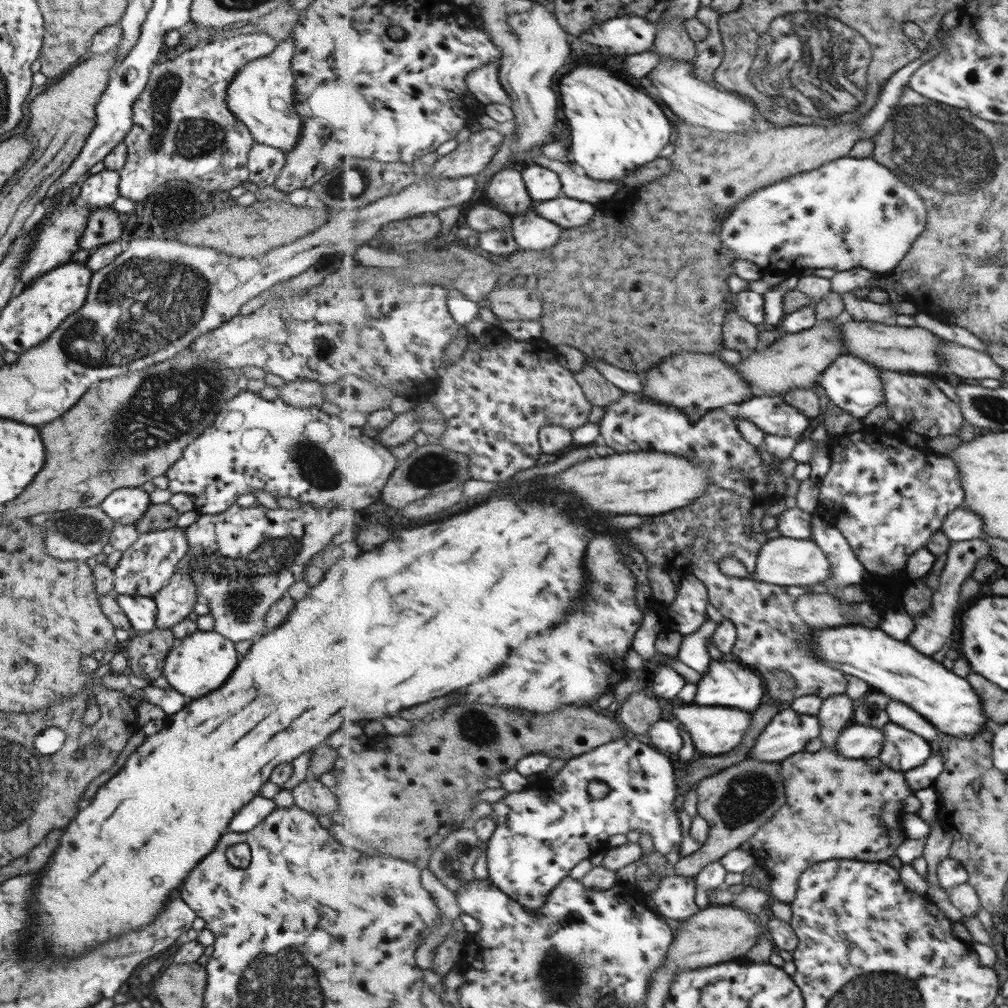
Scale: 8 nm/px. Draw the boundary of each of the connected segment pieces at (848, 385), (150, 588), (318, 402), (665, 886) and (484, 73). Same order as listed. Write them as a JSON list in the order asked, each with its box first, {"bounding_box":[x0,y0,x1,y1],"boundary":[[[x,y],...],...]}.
[{"bounding_box":[817,354,886,420],"boundary":[[[844,354],[821,375],[817,386],[836,406],[859,420],[869,416],[869,412],[886,401],[885,386],[881,380],[882,369],[861,358]]]},{"bounding_box":[113,527,188,597],"boundary":[[[173,527],[167,530],[147,531],[137,533],[135,542],[122,550],[121,557],[113,572],[114,595],[128,595],[133,597],[153,597],[163,586],[168,583],[176,564],[188,549],[187,539],[183,529]]]},{"bounding_box":[278,380,326,408],"boundary":[[[297,380],[296,382],[286,382],[278,389],[278,399],[289,406],[299,408],[326,407],[323,399],[323,387],[315,381]]]},{"bounding_box":[656,874,699,920],"boundary":[[[673,874],[662,880],[656,889],[657,907],[669,920],[681,920],[693,917],[699,909],[695,905],[697,888],[695,877],[681,877]]]},{"bounding_box":[465,63,512,108],"boundary":[[[487,63],[472,70],[465,83],[483,105],[499,103],[512,108],[511,95],[502,87],[499,73],[499,63]]]}]

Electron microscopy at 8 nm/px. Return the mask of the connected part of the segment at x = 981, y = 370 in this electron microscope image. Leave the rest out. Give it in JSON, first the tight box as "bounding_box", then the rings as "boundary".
{"bounding_box":[941,340,1006,381],"boundary":[[[943,340],[941,343],[941,360],[943,371],[953,373],[963,379],[996,379],[1003,381],[1006,370],[997,364],[991,356],[977,352],[973,348],[959,346],[955,342]]]}

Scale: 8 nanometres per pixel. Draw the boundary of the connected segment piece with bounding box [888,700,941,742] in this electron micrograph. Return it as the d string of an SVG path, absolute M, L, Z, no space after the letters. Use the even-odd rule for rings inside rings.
M892 700L888 706L888 713L893 723L922 736L929 742L933 742L941 734L939 728L908 704Z

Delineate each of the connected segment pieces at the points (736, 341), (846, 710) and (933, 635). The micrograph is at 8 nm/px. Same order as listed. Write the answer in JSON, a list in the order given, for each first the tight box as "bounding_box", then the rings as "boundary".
[{"bounding_box":[723,309,760,353],"boundary":[[[728,309],[724,324],[723,346],[741,353],[760,348],[759,328],[741,318],[735,309]]]},{"bounding_box":[818,694,857,747],"boundary":[[[834,694],[824,700],[818,714],[821,723],[820,739],[825,747],[837,744],[844,730],[855,722],[854,712],[857,701],[851,700],[847,694]]]},{"bounding_box":[906,538,995,656],"boundary":[[[983,538],[968,541],[953,542],[947,552],[947,561],[941,571],[939,589],[934,593],[933,606],[922,616],[913,616],[916,627],[911,636],[906,640],[914,646],[921,654],[931,656],[939,652],[947,638],[955,630],[955,612],[961,608],[961,586],[969,578],[973,569],[981,559],[995,559],[992,546],[989,546]]]}]

